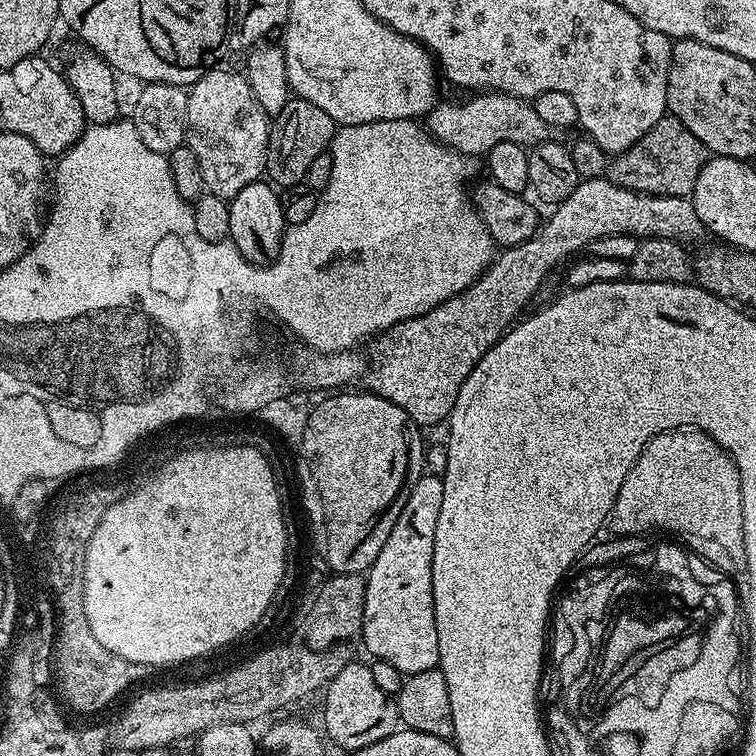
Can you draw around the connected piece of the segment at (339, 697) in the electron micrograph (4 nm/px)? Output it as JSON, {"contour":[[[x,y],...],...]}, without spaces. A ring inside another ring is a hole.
{"contour":[[[367,663],[347,664],[328,684],[324,696],[324,726],[327,739],[350,754],[359,748],[382,742],[401,727],[400,714],[396,710],[395,699],[387,696],[374,683],[374,674]]]}

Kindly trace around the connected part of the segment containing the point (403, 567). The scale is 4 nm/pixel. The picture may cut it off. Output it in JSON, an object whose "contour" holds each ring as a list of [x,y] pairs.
{"contour":[[[429,474],[421,475],[410,490],[410,498],[406,498],[406,506],[402,506],[402,514],[398,514],[398,522],[394,522],[394,530],[390,530],[390,538],[386,538],[386,546],[378,554],[378,558],[366,573],[366,598],[364,599],[364,642],[363,647],[369,648],[375,659],[390,662],[390,666],[398,666],[408,676],[418,674],[422,670],[430,670],[440,663],[438,654],[438,626],[434,622],[434,594],[432,593],[432,563],[434,562],[434,530],[438,526],[438,514],[442,510],[442,490],[444,482],[441,477]]]}

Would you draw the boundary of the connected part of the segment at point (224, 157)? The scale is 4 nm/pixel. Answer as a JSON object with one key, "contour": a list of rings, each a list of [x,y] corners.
{"contour":[[[213,66],[205,72],[203,78],[191,85],[188,92],[188,125],[186,146],[194,150],[198,158],[198,166],[202,166],[204,187],[215,196],[229,201],[238,194],[238,190],[246,190],[246,186],[257,183],[265,175],[264,163],[268,157],[268,134],[270,117],[262,110],[262,106],[254,98],[248,85],[247,75],[231,72],[228,68]]]}

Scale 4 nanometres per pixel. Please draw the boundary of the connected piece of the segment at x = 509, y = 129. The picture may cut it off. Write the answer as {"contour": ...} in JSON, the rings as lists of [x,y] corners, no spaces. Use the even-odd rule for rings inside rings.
{"contour":[[[491,90],[473,96],[476,96],[473,100],[464,100],[461,104],[437,103],[427,114],[426,127],[438,143],[469,158],[484,158],[490,150],[494,150],[494,146],[498,146],[498,142],[535,146],[541,140],[553,139],[554,130],[538,118],[538,110],[534,110],[531,99]]]}

